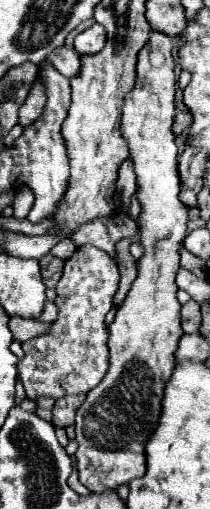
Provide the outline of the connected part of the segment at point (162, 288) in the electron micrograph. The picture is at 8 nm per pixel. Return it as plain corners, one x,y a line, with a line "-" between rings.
153,31
147,45
139,51
137,61
137,81
135,87
125,95
121,133
129,145
131,159
137,173
137,199
141,203
139,217
139,235
145,249
137,265
137,279
133,281
127,299
115,313
115,321
109,325
109,369
101,383
87,393
83,405
77,409
75,433
77,433
77,469
79,481
91,493
103,493
107,489
117,489
119,485
129,483
135,477
145,475
145,441
141,433
153,431
161,415
161,397
169,375
175,365
175,351
181,331
179,319
179,301
175,273
179,269
179,245
187,235
187,207
179,203
179,175
177,175
177,145
171,133
173,115
175,115
175,73
173,73
173,39
165,33

